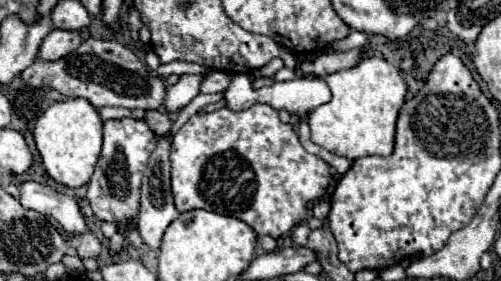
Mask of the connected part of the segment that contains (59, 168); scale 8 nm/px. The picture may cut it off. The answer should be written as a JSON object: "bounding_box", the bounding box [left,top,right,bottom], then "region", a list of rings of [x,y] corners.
{"bounding_box":[34,97,102,187],"region":[[[84,97],[68,99],[50,105],[42,117],[38,117],[34,127],[36,147],[42,155],[42,163],[46,173],[66,185],[66,187],[82,187],[90,181],[94,173],[94,165],[100,157],[102,149],[102,119],[100,113],[92,107],[92,103]]]}

